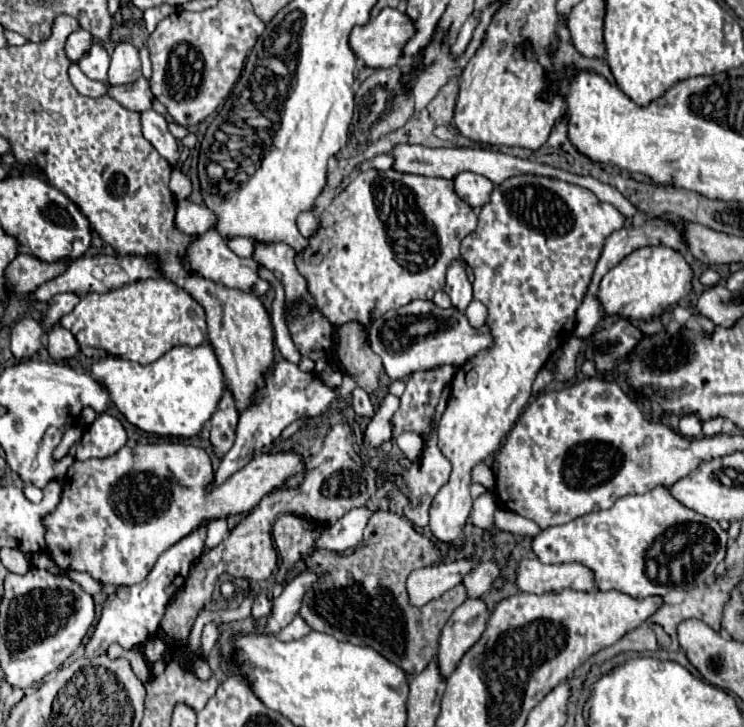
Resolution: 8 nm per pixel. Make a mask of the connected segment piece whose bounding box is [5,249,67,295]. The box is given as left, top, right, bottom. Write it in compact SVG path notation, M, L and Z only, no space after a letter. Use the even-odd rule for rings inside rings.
M19 251L17 257L5 269L5 287L11 293L31 293L41 283L57 277L67 267L67 261L61 263L43 263L29 255L27 251Z

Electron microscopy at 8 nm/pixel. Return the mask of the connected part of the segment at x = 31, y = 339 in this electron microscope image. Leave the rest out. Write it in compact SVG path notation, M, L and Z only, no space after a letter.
M31 317L19 319L11 329L11 351L17 361L31 359L41 347L43 327Z

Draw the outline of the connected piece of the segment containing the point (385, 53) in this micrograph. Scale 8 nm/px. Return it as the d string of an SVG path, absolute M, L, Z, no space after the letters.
M385 7L375 19L371 19L369 23L365 23L361 27L355 27L351 31L349 45L355 53L355 57L365 63L365 67L389 69L401 59L401 49L413 33L415 33L415 27L405 13L401 13L397 9L391 9L391 7Z

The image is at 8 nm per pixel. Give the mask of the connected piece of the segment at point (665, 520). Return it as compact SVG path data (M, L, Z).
M655 487L643 495L619 497L611 509L593 511L565 525L547 527L531 541L531 549L541 563L581 563L595 573L595 585L599 591L619 591L633 599L663 597L681 589L693 591L715 573L725 557L725 545L727 533L719 523L683 507L671 497L667 487Z

